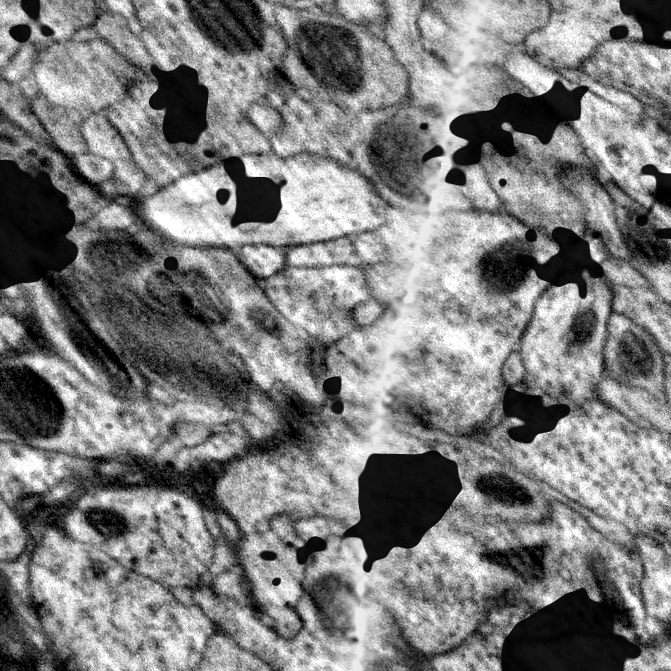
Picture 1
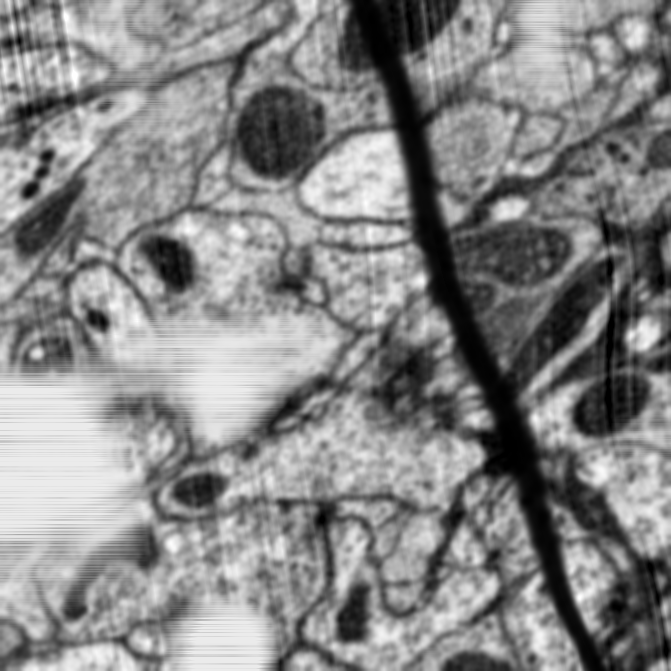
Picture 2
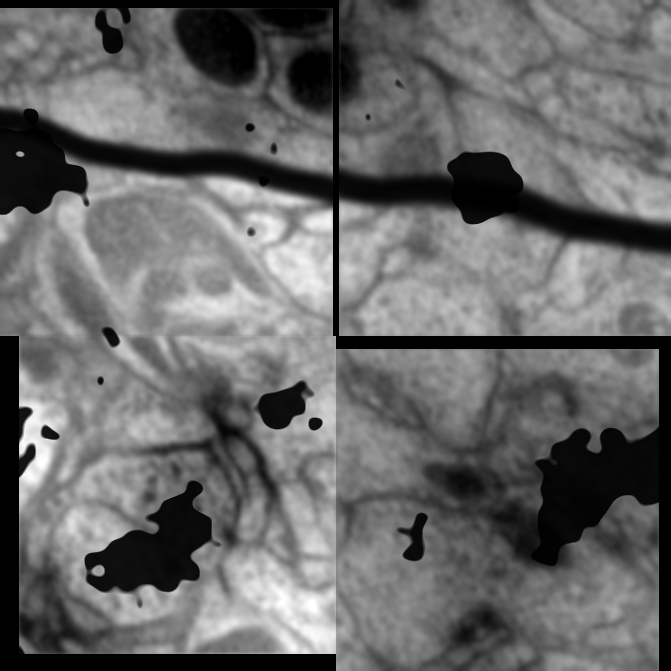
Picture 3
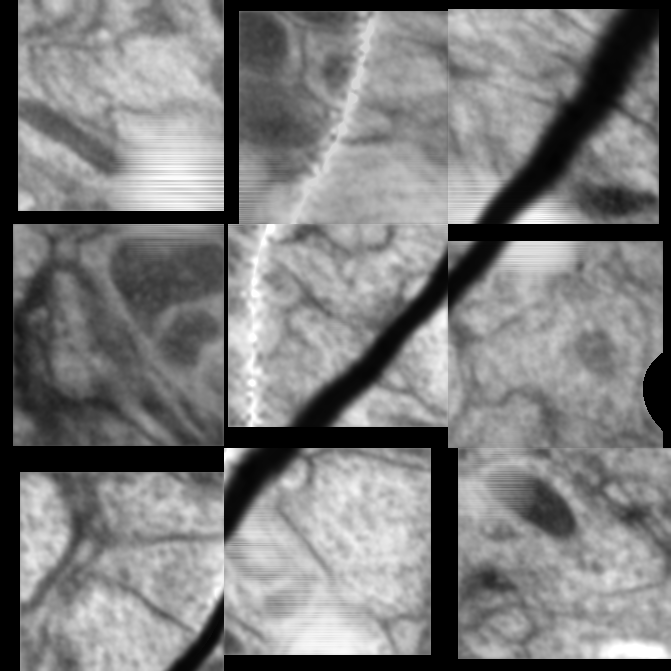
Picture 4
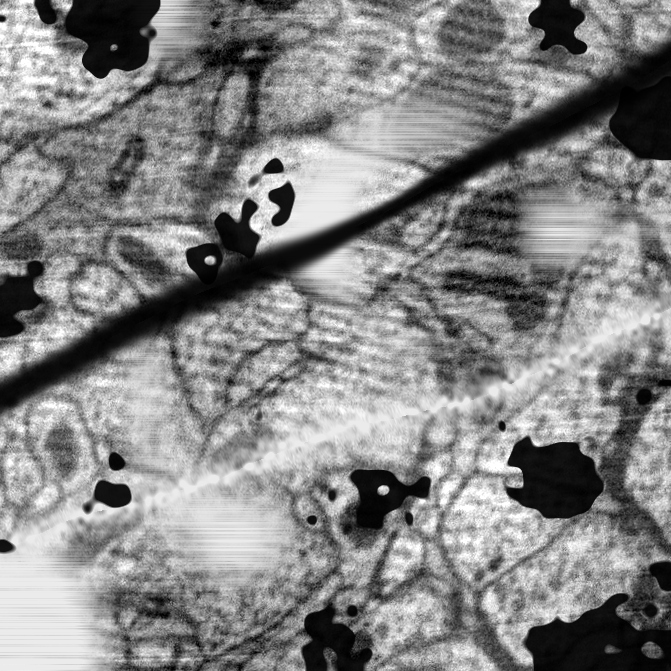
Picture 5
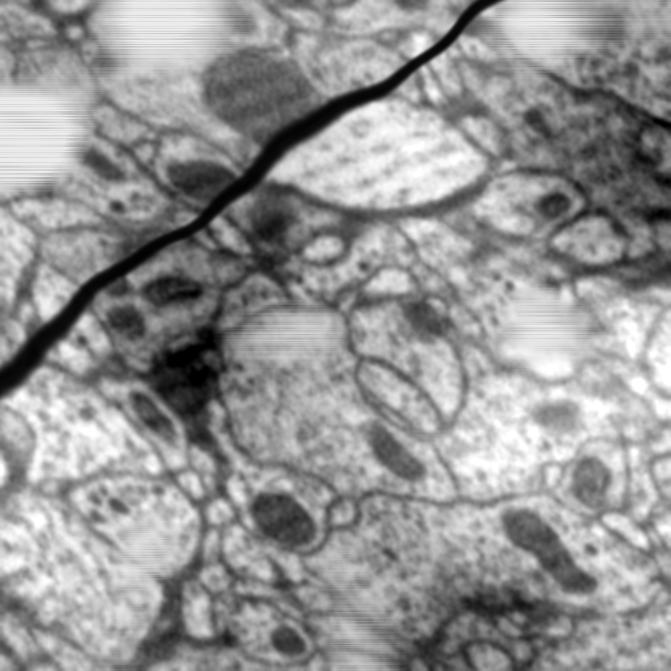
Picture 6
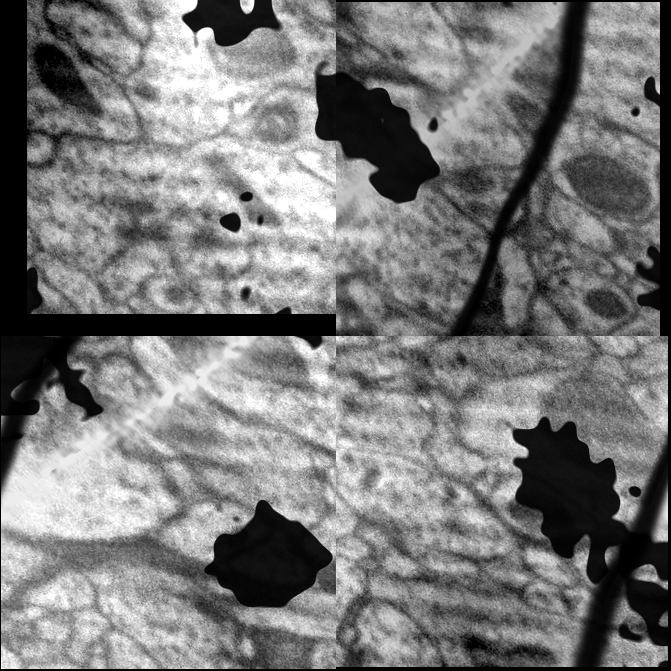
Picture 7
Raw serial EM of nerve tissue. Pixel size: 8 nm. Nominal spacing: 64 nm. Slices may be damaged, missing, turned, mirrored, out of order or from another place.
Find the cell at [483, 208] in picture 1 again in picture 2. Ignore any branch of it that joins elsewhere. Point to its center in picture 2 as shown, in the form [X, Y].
[213, 184]

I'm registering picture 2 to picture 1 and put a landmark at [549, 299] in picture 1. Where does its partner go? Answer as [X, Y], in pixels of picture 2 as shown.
[134, 306]

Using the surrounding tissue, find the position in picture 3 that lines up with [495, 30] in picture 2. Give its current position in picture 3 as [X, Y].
[137, 54]

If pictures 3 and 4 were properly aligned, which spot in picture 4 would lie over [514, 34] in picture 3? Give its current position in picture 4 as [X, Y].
[538, 35]

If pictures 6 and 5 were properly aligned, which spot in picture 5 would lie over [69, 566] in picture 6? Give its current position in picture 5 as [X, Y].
[578, 571]

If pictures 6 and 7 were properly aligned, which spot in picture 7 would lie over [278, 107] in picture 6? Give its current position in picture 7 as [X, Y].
[603, 431]

